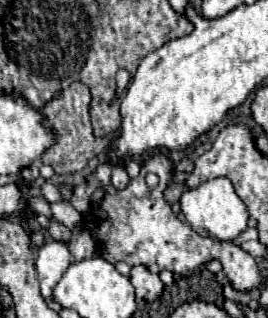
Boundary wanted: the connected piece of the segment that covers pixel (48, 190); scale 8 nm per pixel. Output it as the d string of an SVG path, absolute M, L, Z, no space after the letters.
M44 182L44 184L42 184L42 194L44 194L44 198L46 198L50 204L64 200L64 198L62 198L60 188L58 188L58 186L54 186L54 184L48 184L48 182Z

